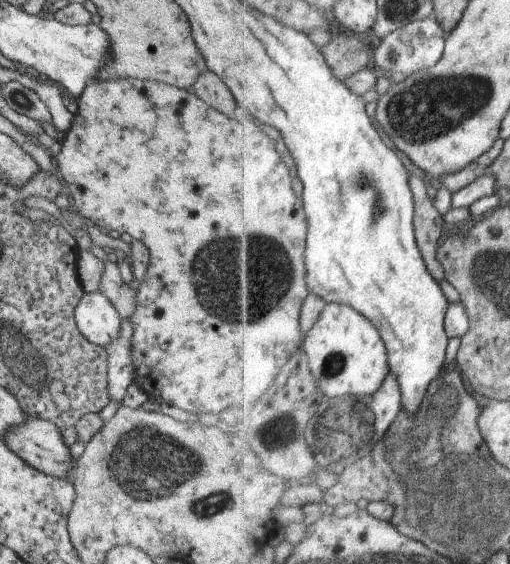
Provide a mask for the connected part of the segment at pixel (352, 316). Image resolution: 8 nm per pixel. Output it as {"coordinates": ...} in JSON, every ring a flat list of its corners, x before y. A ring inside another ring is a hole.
{"coordinates":[[327,304,314,328,305,335,303,347,311,374,325,399,373,396,391,372,386,342,383,343,377,327,349,305]]}

